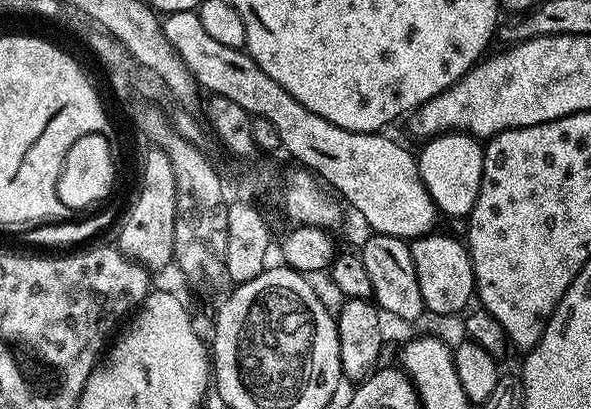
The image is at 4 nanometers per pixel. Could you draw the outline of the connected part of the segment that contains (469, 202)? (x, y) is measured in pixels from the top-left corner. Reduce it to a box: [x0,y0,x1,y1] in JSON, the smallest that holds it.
[417,132,485,217]

